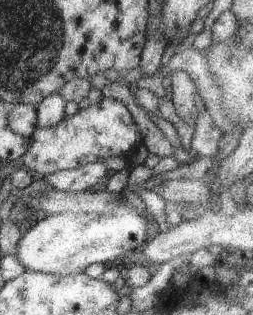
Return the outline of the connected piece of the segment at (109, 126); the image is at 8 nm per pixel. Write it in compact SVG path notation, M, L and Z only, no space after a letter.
M103 97L98 103L91 103L86 109L79 109L73 115L64 116L57 124L49 128L36 128L31 133L31 142L28 151L21 157L24 169L34 176L43 177L60 170L75 170L86 164L100 162L106 157L124 157L128 159L128 153L135 143L139 143L141 133L133 121L132 111L122 102L114 98Z

